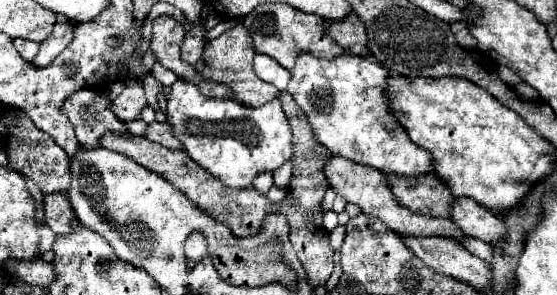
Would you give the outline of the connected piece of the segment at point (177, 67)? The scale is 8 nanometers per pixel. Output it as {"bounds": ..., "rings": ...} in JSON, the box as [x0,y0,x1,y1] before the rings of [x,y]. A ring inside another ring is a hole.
{"bounds":[151,16,235,100],"rings":[[[159,16],[153,22],[153,36],[151,36],[151,52],[157,58],[159,64],[173,70],[177,78],[191,82],[199,88],[199,92],[207,98],[225,98],[235,100],[233,92],[229,92],[227,84],[215,84],[211,80],[205,80],[195,66],[181,60],[181,46],[185,40],[183,26],[171,18],[171,16]]]}

